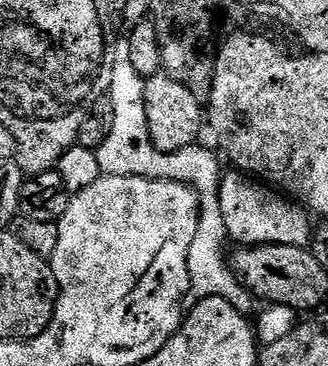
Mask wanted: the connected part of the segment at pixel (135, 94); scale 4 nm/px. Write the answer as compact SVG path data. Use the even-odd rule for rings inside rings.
M119 59L115 67L112 68L112 83L108 94L110 109L114 112L114 121L109 122L110 133L102 138L101 145L97 146L96 154L99 159L99 167L103 174L112 177L151 177L157 181L175 181L181 185L188 185L198 195L198 226L196 227L196 239L192 239L192 247L188 251L188 275L190 276L190 289L186 294L183 308L192 310L201 303L206 297L222 297L236 311L249 314L250 308L256 304L255 298L249 289L242 288L239 280L234 275L233 268L228 264L228 238L226 228L224 227L224 215L220 215L220 203L218 202L218 184L222 181L224 166L218 162L219 154L213 153L210 149L205 149L202 143L195 143L184 147L175 153L161 153L152 143L150 132L148 131L148 119L144 111L144 87L146 86L144 78L136 67L132 67L129 59Z

